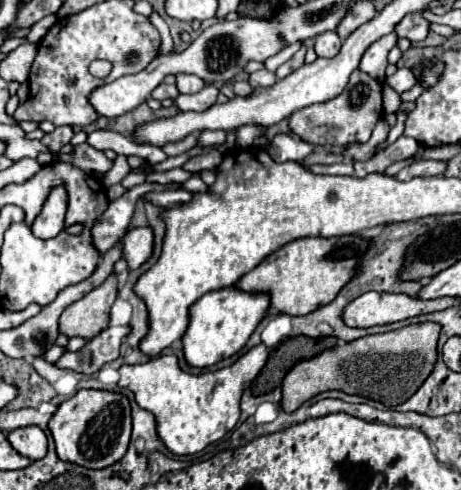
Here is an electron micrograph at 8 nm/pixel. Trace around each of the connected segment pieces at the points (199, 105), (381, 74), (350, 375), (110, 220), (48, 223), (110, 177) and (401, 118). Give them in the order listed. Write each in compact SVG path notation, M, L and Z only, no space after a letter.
M205 85L203 91L195 93L195 95L179 95L175 99L175 105L181 109L181 111L205 111L209 109L211 105L215 105L215 99L217 99L217 89L211 87L211 85Z
M389 33L381 39L377 39L373 45L369 45L369 49L363 53L359 69L367 75L371 75L377 81L385 79L385 67L387 67L387 53L391 51L391 47L397 45L397 37L395 33Z
M415 323L383 335L367 335L345 345L327 349L311 359L299 361L283 379L281 409L291 413L317 393L341 389L351 395L361 395L393 409L407 401L429 377L437 363L437 339L441 325Z
M143 183L137 185L133 189L129 189L123 197L115 199L109 203L109 209L101 215L99 223L93 227L93 243L99 249L99 253L105 253L107 249L111 249L127 231L129 219L133 215L133 207L135 201L139 197L143 197L145 193L153 191L153 189L175 189L181 187L179 183Z
M55 187L47 197L43 211L33 223L33 235L39 239L51 239L61 229L65 229L63 225L65 209L67 209L67 193L63 187Z
M118 155L114 160L113 167L110 172L104 175L103 184L105 187L120 183L131 171L131 167L127 163L127 157Z
M397 111L397 123L395 123L395 127L391 127L391 133L389 133L387 141L379 147L379 151L381 151L383 147L391 145L397 137L401 137L401 135L403 135L403 129L405 129L405 117L407 117L407 113L405 113L405 111Z

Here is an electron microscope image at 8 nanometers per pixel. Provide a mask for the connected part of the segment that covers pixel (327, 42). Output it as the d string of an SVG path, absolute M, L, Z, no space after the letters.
M335 31L321 33L315 39L315 53L317 53L317 57L335 57L339 53L341 43L343 41L339 39L339 35Z

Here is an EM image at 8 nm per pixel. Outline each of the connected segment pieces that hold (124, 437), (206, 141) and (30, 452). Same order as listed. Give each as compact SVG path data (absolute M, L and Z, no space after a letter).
M81 389L57 407L55 415L49 421L49 431L53 435L59 459L89 469L105 469L117 463L127 451L131 437L129 399L123 393Z
M201 131L199 133L199 145L217 145L217 143L223 143L227 137L227 131Z
M27 425L21 429L9 431L7 439L15 451L29 457L31 461L41 459L47 453L47 435L37 425Z

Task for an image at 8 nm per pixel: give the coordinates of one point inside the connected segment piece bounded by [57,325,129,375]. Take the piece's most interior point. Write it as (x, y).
(105, 347)

